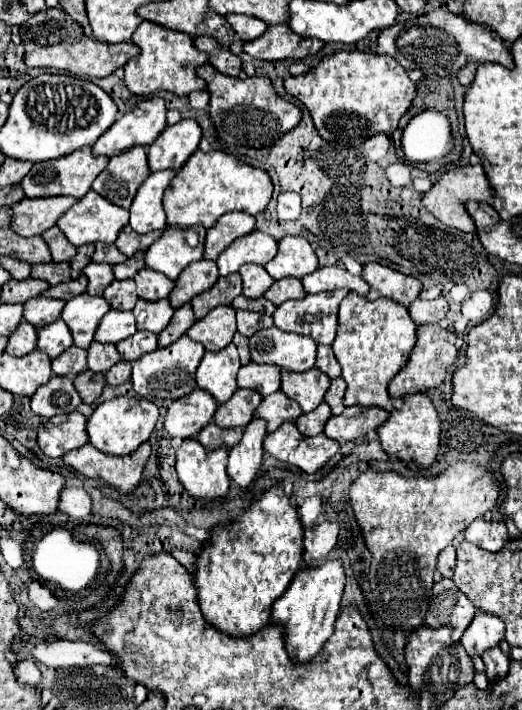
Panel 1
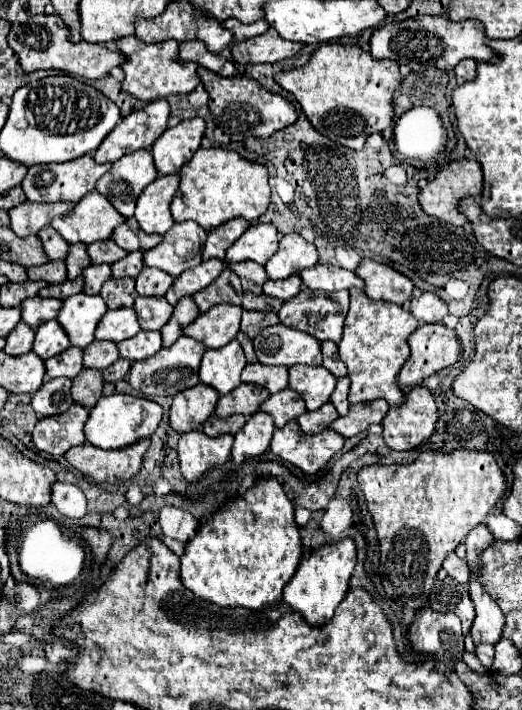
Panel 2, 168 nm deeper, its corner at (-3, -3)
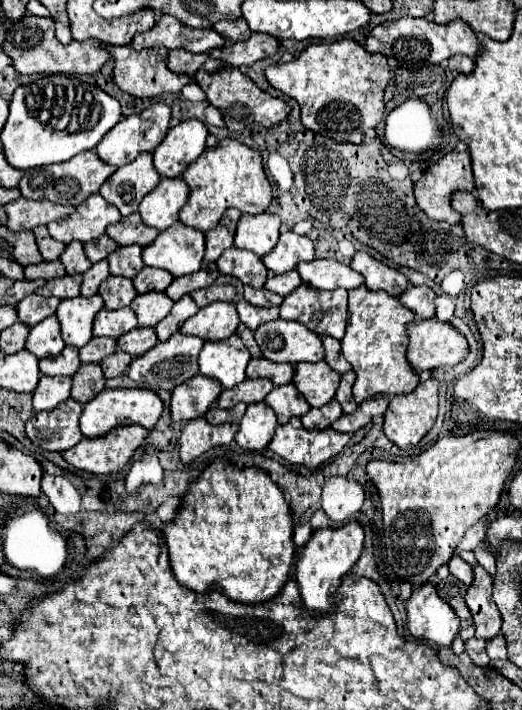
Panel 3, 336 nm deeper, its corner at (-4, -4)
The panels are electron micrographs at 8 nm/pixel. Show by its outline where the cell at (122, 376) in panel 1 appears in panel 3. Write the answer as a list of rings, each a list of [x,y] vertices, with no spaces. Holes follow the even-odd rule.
[[[122,350],[114,352],[112,356],[108,356],[106,360],[100,362],[102,372],[104,372],[104,378],[116,378],[116,376],[126,374],[130,362],[132,362],[132,356],[130,356],[130,354],[126,354],[126,352],[122,352]]]

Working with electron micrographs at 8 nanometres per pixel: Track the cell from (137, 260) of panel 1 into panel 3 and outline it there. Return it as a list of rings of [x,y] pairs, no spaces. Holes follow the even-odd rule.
[[[132,244],[132,246],[122,246],[116,252],[112,252],[108,256],[110,262],[110,274],[118,274],[118,276],[126,276],[126,278],[134,278],[142,268],[142,256],[140,256],[142,248]]]

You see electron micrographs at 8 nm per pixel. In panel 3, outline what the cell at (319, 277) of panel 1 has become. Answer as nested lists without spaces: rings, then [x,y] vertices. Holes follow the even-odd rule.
[[[312,260],[300,262],[298,272],[310,288],[318,290],[334,290],[334,288],[356,288],[364,284],[364,276],[354,272],[350,266],[338,260]]]

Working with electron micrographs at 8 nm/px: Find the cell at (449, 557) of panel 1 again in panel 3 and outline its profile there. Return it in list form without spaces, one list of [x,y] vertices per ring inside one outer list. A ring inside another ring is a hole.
[[[454,554],[454,556],[450,558],[448,568],[450,568],[450,574],[456,576],[458,580],[462,580],[466,586],[472,584],[472,578],[474,578],[474,574],[472,574],[472,566],[466,564],[458,554]]]

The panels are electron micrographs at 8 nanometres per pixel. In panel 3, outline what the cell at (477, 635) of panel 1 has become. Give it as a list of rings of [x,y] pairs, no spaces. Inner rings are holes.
[[[474,564],[474,582],[468,588],[466,604],[474,616],[476,638],[492,640],[500,634],[502,616],[492,600],[492,576],[482,564]]]

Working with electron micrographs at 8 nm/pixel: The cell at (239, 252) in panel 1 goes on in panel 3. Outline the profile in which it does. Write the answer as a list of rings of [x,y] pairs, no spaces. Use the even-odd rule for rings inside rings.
[[[244,214],[236,228],[234,246],[250,250],[262,258],[278,244],[278,228],[280,218],[274,214]]]

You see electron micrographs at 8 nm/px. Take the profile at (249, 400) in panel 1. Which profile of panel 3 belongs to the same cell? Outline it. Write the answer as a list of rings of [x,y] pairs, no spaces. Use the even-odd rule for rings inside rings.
[[[258,378],[258,380],[244,380],[242,384],[230,388],[230,390],[222,390],[220,398],[218,398],[218,408],[234,408],[234,404],[244,402],[244,404],[256,404],[262,402],[266,398],[266,394],[272,390],[272,382],[266,378]]]

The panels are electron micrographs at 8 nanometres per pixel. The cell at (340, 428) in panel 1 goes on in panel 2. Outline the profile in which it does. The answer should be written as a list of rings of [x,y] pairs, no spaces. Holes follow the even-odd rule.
[[[375,399],[371,403],[357,403],[357,405],[351,405],[347,417],[335,419],[335,423],[331,423],[329,427],[345,437],[353,437],[365,431],[371,423],[381,423],[387,411],[389,411],[389,405],[385,399]]]

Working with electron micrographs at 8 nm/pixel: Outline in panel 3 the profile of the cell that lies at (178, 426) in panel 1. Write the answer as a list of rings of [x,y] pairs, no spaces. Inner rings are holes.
[[[202,374],[194,376],[186,384],[180,384],[172,392],[172,404],[170,404],[172,420],[190,422],[194,418],[204,416],[214,404],[214,400],[220,396],[220,392],[222,392],[222,386]]]

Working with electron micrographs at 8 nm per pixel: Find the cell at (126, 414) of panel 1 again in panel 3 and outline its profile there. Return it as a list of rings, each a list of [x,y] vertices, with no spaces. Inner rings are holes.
[[[104,388],[92,402],[88,402],[84,406],[84,412],[80,416],[80,430],[86,438],[100,438],[118,426],[132,426],[132,424],[152,430],[156,426],[160,414],[162,414],[162,400],[152,390],[144,390],[144,388],[110,390],[110,388]]]

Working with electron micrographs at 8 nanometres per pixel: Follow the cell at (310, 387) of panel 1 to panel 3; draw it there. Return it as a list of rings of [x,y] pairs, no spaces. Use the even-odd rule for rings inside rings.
[[[300,362],[294,366],[292,382],[312,408],[320,408],[334,398],[340,374],[334,372],[326,362]]]

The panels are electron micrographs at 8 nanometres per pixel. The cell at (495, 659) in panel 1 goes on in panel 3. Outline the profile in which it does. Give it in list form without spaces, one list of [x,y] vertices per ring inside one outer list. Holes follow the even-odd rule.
[[[470,638],[466,642],[466,654],[472,658],[474,664],[480,664],[480,666],[488,666],[490,664],[490,658],[486,654],[486,640]]]

